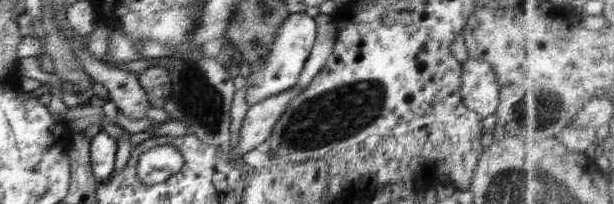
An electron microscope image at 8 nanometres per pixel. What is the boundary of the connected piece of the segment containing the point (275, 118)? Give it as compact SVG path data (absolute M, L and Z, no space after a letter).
M298 85L293 86L283 93L279 92L279 95L269 96L249 106L239 130L240 140L235 146L240 156L271 137L273 126L282 118L283 112L287 111L289 104L302 90Z

